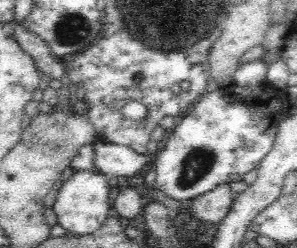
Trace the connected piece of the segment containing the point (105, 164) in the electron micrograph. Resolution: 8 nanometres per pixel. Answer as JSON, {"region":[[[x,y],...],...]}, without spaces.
{"region":[[[97,140],[93,147],[94,170],[110,178],[133,176],[149,160],[149,154],[138,155],[135,150],[125,145]]]}

